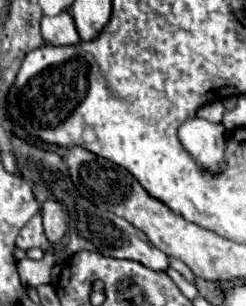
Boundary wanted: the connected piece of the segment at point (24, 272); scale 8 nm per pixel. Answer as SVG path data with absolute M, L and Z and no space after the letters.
M48 251L44 259L32 261L32 259L20 259L18 261L18 273L24 287L36 287L42 283L50 283L50 267L56 261L56 253Z

